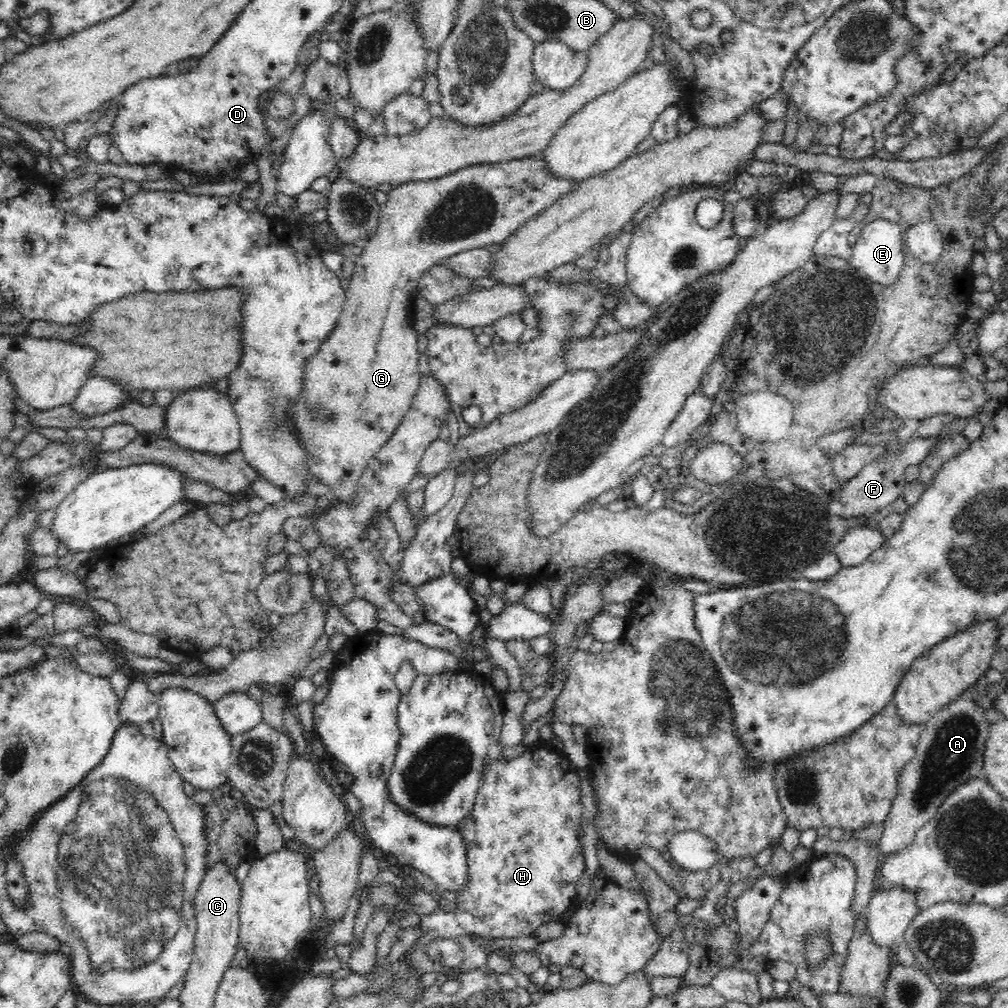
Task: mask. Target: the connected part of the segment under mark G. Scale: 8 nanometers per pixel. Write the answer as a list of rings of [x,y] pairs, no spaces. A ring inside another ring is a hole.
[[[539,154],[469,166],[442,178],[395,185],[387,193],[376,232],[364,242],[363,251],[355,259],[342,316],[330,336],[305,364],[301,391],[289,404],[290,421],[306,451],[310,475],[317,476],[320,483],[329,486],[338,501],[350,502],[354,498],[366,466],[394,436],[418,392],[422,376],[418,362],[421,353],[410,308],[418,295],[417,283],[424,272],[465,250],[484,248],[488,244],[502,245],[526,222],[580,184],[577,180],[554,176],[545,167],[543,158]]]

